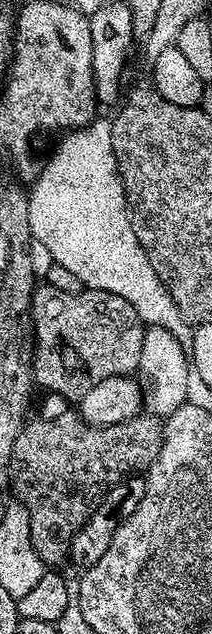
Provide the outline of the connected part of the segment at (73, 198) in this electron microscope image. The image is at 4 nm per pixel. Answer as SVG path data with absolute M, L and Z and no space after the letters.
M101 119L64 133L53 157L32 181L29 221L33 239L49 251L52 263L71 270L85 288L119 294L135 306L146 326L163 327L178 338L184 337L187 321L179 314L159 274L155 274L139 238L135 238L111 146L111 123Z

